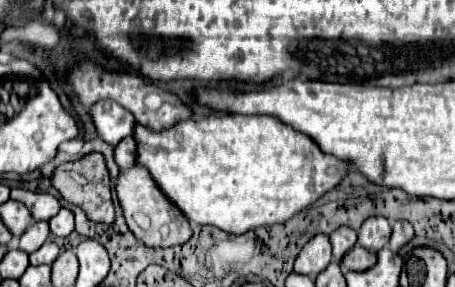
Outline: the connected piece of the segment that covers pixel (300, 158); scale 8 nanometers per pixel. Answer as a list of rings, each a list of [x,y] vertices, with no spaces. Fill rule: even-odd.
[[[208,116],[204,120],[180,120],[176,126],[154,132],[142,124],[134,126],[136,164],[148,168],[152,180],[162,194],[174,202],[190,222],[216,226],[228,234],[244,234],[246,230],[280,224],[316,202],[324,192],[340,184],[350,164],[324,154],[308,136],[292,130],[274,116]]]

